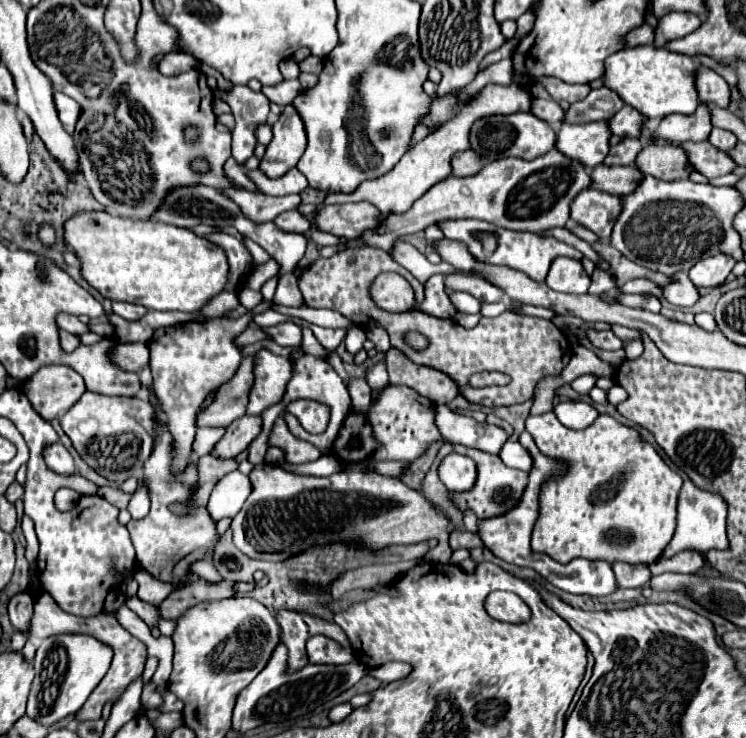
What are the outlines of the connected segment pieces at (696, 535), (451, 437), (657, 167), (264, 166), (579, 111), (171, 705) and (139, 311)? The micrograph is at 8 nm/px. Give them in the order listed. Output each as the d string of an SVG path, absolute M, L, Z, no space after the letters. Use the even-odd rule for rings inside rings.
M684 473L684 484L681 489L681 499L679 499L679 509L677 509L677 531L673 541L665 547L663 557L669 559L677 555L679 551L691 549L699 553L707 553L711 549L729 549L727 533L725 533L725 519L727 519L727 503L719 493L699 489L691 479Z
M447 405L437 407L437 427L447 441L461 443L489 453L499 453L503 443L509 439L505 429L497 425L479 423L469 415L451 411Z
M649 143L637 157L637 167L643 175L651 175L663 181L687 179L695 169L687 161L687 153L679 145Z
M285 105L279 121L273 125L273 141L267 145L265 157L261 159L261 171L265 175L281 177L297 165L307 147L307 133L301 115L293 105Z
M609 87L593 89L583 101L573 103L567 111L565 121L571 123L587 123L587 121L599 121L599 119L609 119L613 117L621 107L623 99L613 93Z
M165 691L165 693L163 693L163 705L161 705L159 709L161 709L161 711L177 711L177 713L181 713L181 711L183 711L183 703L181 703L173 693Z
M113 303L113 311L115 311L119 317L127 319L127 321L137 321L137 319L141 319L149 309L143 307L143 305L133 305L133 303Z

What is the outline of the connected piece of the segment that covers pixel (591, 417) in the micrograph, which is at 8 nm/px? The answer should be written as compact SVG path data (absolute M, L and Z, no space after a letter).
M567 401L567 403L559 403L555 405L555 415L557 419L569 427L569 429L585 429L589 427L595 419L597 419L597 409L589 403L583 401Z

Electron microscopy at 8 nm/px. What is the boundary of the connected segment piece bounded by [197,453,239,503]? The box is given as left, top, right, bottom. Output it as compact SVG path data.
M205 455L199 459L199 487L197 487L197 503L207 503L215 483L227 473L239 467L237 459L223 459L219 455Z

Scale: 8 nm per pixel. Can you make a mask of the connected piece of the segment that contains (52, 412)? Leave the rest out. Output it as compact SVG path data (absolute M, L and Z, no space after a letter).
M65 365L41 367L25 381L25 395L34 409L47 421L61 417L87 391L77 371Z

